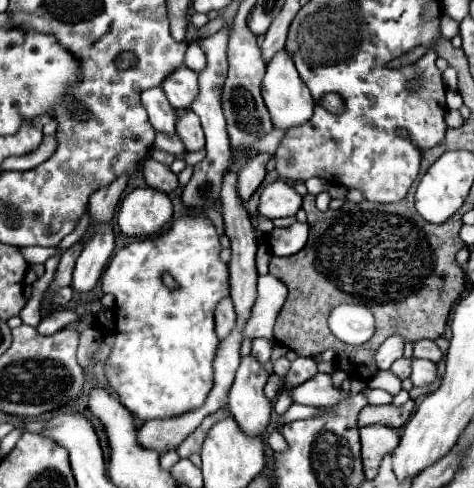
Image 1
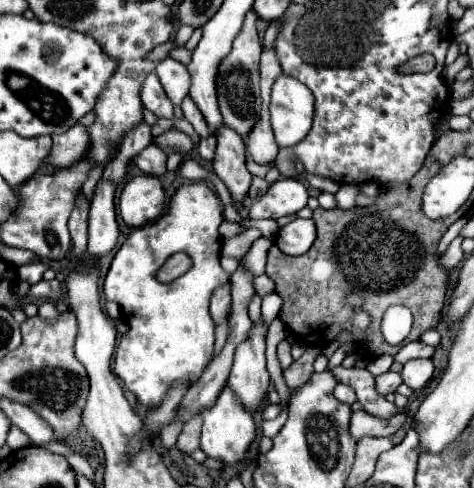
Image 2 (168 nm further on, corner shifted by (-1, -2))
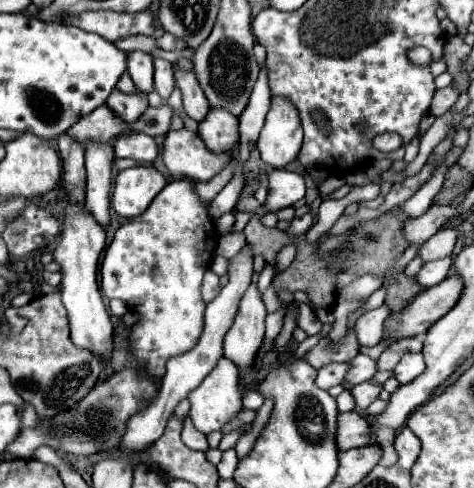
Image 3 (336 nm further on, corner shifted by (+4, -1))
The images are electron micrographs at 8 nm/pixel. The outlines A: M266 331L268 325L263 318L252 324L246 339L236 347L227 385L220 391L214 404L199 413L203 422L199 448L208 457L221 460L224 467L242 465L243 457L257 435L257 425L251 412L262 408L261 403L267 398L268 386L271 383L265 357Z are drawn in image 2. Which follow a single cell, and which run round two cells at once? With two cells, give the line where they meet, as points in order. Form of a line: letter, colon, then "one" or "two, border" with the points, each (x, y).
A: two, border (227, 385), (243, 406), (251, 411)

